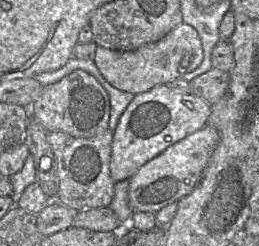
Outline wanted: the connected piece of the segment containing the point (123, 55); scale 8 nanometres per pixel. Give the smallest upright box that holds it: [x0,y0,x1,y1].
[94,23,203,94]

